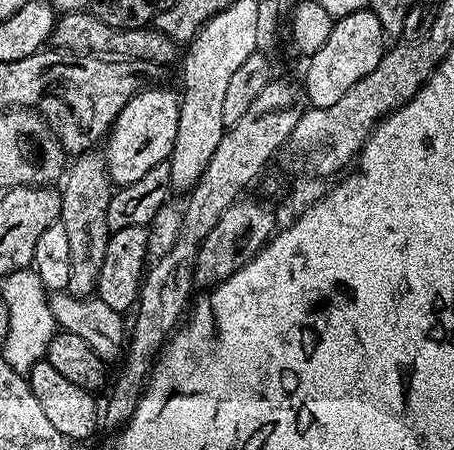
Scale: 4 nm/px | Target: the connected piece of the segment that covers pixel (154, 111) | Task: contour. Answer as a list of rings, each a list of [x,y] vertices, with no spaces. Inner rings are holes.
[[[143,87],[120,110],[104,144],[106,165],[115,185],[140,182],[152,166],[167,163],[176,142],[176,130],[180,122],[180,96],[170,88]]]

